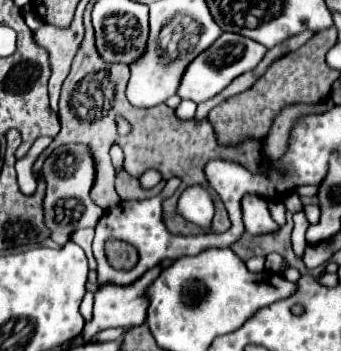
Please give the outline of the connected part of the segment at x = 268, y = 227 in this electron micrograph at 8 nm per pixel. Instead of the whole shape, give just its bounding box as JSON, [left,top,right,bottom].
[243,197,279,235]

